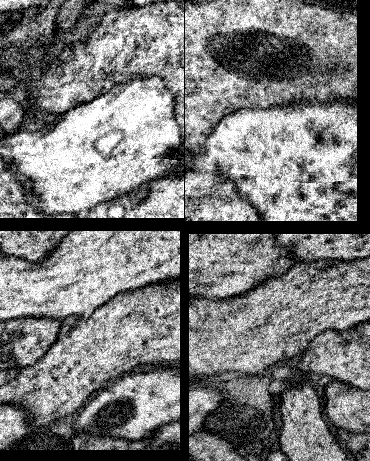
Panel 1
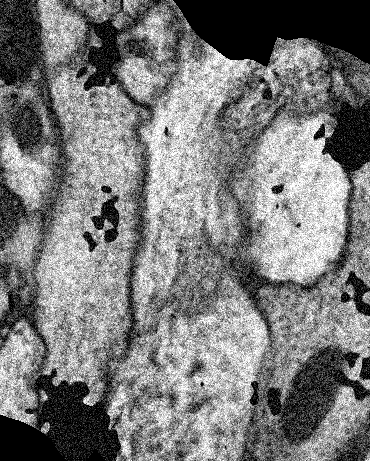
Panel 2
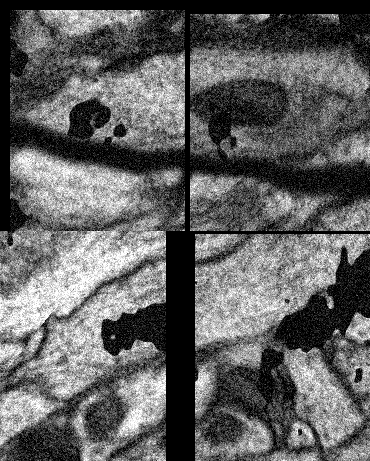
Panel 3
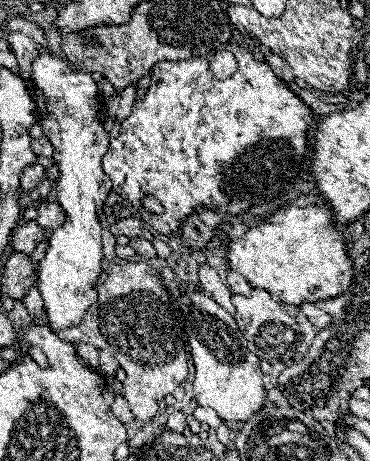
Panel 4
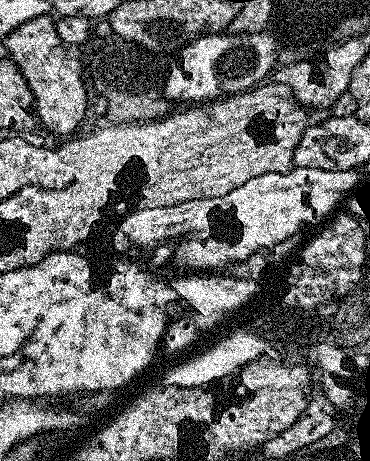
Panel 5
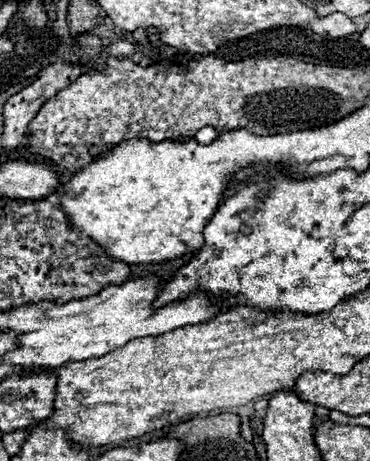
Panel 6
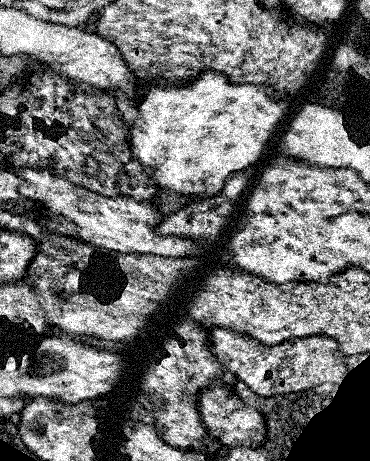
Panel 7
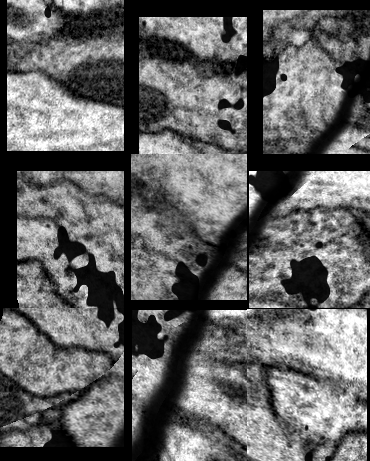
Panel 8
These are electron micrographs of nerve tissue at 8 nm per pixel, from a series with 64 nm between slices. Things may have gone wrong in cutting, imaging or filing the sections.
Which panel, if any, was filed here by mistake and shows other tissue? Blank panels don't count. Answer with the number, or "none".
4

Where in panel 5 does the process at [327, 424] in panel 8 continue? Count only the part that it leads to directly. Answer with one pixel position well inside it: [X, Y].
[341, 142]

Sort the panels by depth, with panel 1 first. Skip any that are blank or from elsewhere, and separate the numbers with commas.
1, 2, 3, 5, 6, 7, 8

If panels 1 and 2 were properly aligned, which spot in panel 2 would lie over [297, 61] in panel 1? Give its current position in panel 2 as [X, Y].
[292, 431]

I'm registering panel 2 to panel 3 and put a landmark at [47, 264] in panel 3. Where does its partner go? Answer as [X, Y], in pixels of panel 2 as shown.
[203, 158]

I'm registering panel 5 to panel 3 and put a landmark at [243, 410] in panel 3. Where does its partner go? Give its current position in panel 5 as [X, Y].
[143, 49]

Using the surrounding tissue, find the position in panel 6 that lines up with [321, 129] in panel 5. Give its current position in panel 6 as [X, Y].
[34, 410]

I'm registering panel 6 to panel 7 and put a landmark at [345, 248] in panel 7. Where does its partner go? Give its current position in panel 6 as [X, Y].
[367, 252]

